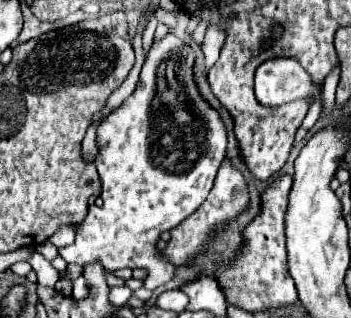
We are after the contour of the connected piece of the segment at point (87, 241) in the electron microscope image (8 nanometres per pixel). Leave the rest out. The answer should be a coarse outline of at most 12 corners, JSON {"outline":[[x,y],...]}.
{"outline":[[150,45],[134,93],[96,129],[104,205],[66,263],[176,265],[164,231],[208,197],[226,125],[194,49]]}

